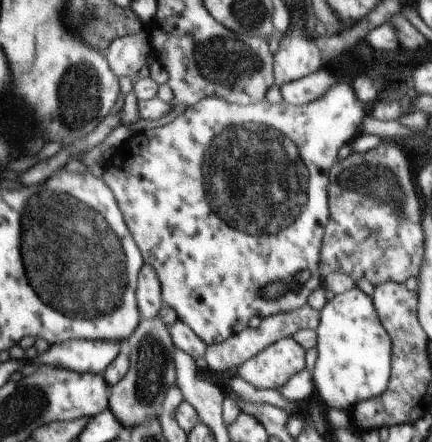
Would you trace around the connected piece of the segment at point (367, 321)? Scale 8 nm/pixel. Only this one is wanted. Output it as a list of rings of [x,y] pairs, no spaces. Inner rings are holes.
[[[355,285],[323,307],[316,330],[317,362],[313,369],[315,398],[329,408],[350,411],[357,403],[378,397],[390,381],[392,342],[381,325],[372,297]]]

